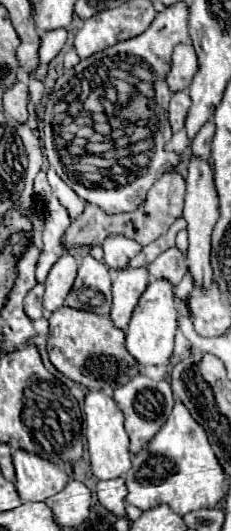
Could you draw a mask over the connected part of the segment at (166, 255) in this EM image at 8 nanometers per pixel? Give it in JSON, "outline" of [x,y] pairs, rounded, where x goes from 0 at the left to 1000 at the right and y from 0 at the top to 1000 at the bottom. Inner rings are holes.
{"outline":[[[732,467],[706,478],[688,478],[654,497],[645,497],[645,512],[662,524],[706,524],[723,531],[740,531],[749,539],[766,539],[766,531],[784,531],[784,516],[801,516],[810,501],[801,501],[801,478],[784,478],[766,467]]]}

